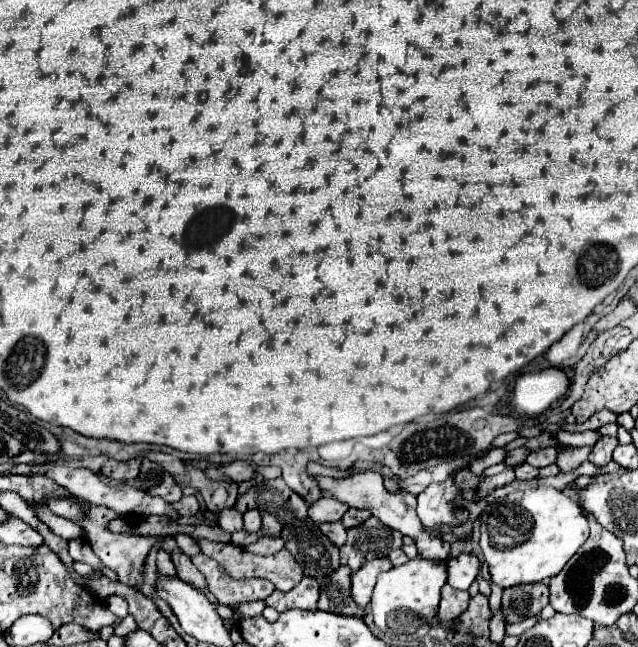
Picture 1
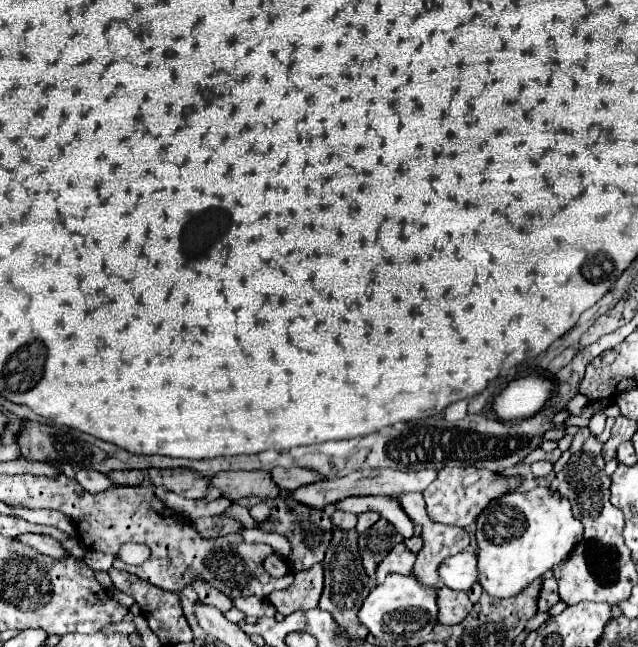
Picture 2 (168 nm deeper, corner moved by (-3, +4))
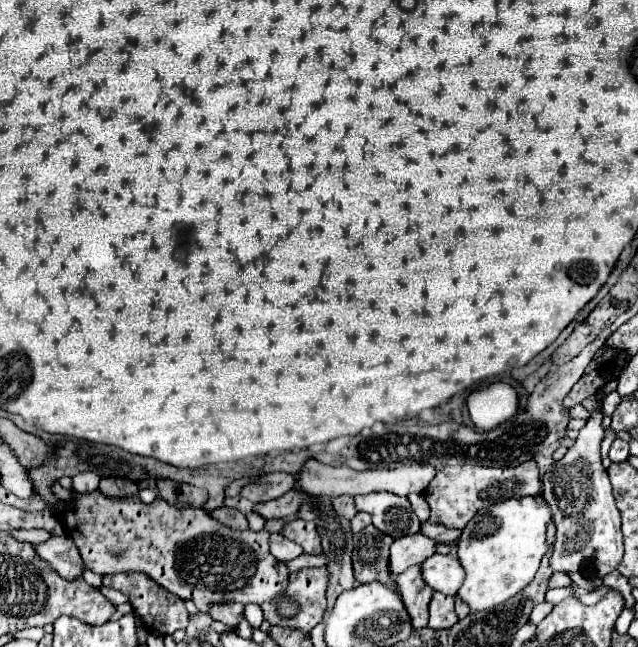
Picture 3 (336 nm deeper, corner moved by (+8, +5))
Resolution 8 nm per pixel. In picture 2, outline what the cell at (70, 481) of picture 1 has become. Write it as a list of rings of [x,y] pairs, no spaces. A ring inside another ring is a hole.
[[[80,469],[80,471],[77,471],[75,478],[84,491],[88,491],[88,493],[100,493],[100,491],[114,485],[108,475],[100,473],[100,471],[94,471],[94,469]]]

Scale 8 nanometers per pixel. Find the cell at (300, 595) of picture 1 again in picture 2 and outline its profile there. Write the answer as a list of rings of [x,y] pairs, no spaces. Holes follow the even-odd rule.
[[[314,565],[310,569],[298,571],[294,575],[294,583],[282,591],[274,591],[268,599],[282,615],[290,615],[298,609],[314,609],[318,607],[318,599],[324,587],[322,565]]]

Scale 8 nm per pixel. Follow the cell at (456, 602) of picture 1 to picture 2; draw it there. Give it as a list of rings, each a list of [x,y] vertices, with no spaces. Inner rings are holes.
[[[442,587],[438,591],[438,607],[438,621],[442,625],[456,625],[470,613],[472,603],[464,591],[452,591],[448,587]]]

